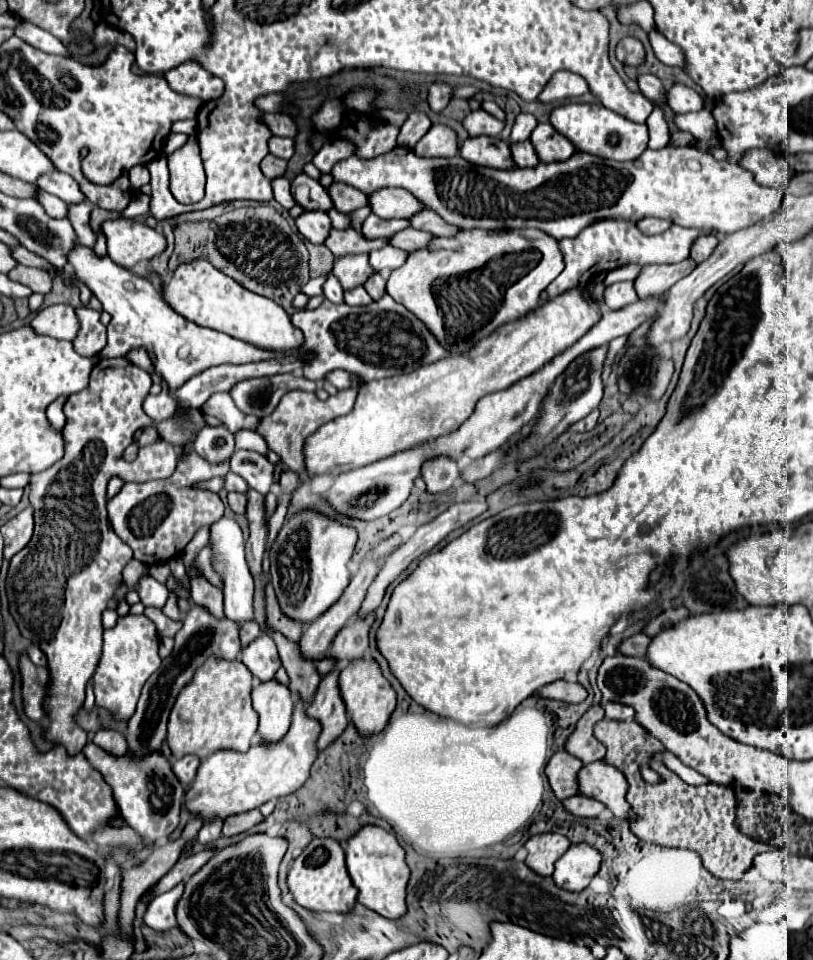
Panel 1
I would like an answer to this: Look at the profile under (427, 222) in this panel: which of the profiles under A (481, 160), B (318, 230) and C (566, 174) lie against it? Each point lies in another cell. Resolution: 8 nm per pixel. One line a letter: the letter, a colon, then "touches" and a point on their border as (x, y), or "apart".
A: apart
B: apart
C: touches (443, 219)

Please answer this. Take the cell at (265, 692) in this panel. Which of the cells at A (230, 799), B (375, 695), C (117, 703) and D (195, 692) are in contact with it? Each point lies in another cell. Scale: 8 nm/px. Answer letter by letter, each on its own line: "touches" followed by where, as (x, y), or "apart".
A: touches (287, 729)
B: apart
C: apart
D: touches (254, 709)

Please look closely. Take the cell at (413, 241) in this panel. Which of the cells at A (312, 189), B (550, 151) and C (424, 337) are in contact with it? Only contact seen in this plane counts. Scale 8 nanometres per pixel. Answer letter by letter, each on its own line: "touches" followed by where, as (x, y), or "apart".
A: apart
B: apart
C: apart

